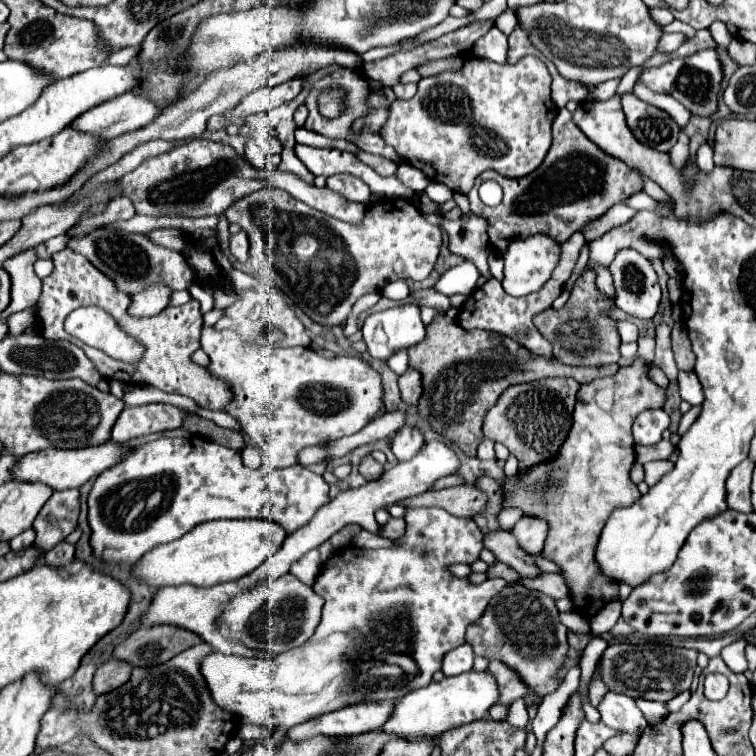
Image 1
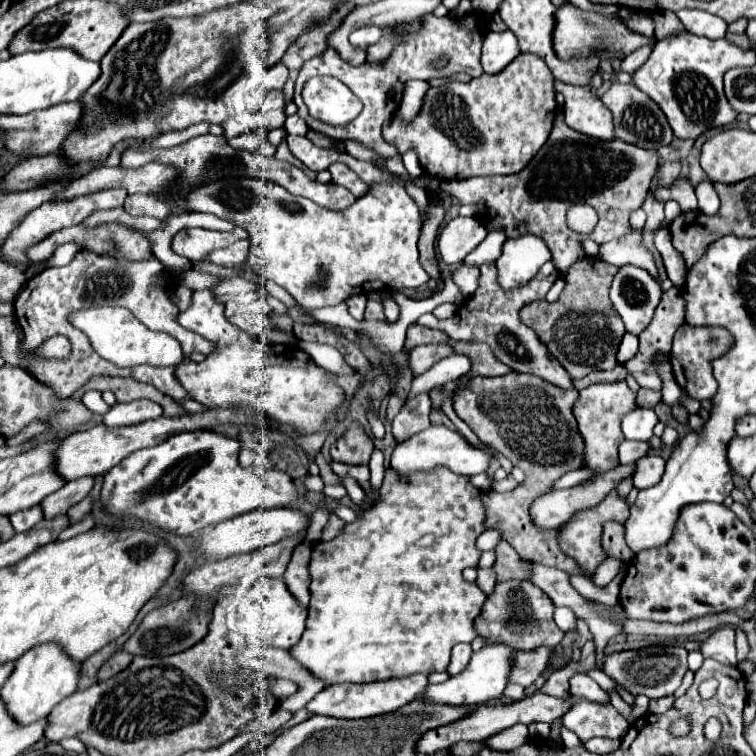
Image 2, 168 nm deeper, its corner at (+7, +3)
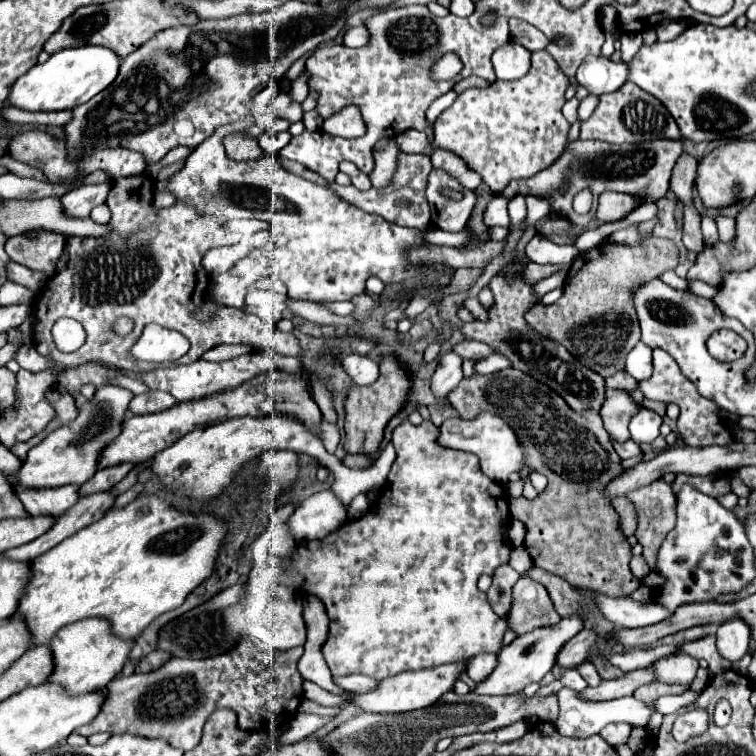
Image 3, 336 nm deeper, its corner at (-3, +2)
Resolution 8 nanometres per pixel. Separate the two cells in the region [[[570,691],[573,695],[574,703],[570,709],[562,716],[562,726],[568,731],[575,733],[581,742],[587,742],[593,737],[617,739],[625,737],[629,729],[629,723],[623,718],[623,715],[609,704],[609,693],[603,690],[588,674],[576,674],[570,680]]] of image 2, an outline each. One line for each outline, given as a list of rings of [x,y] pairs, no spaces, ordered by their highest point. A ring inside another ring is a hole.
[[[576,674],[570,680],[570,691],[573,699],[591,701],[593,704],[608,705],[609,693],[603,690],[588,674]]]
[[[574,699],[562,718],[561,725],[575,733],[583,743],[593,737],[620,740],[630,727],[611,704],[593,704],[580,699]]]

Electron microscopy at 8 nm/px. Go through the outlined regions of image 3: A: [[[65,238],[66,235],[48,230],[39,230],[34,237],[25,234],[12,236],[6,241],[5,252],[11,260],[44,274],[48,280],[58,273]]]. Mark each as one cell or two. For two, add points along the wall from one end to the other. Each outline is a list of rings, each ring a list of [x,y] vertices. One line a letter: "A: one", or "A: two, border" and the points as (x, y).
A: one

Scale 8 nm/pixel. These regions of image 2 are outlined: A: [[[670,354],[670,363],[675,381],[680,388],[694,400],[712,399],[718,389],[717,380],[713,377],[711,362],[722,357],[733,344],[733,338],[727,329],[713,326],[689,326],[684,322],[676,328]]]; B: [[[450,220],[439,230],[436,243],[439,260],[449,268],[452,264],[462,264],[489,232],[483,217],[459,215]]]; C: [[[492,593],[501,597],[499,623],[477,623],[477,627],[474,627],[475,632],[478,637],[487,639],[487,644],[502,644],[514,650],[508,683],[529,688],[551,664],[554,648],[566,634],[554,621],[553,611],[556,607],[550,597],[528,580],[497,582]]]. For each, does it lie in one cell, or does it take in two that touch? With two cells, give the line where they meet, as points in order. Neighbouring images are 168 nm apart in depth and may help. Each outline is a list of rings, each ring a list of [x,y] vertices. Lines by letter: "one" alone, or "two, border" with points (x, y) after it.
A: one
B: one
C: two, border (553, 648), (541, 645), (532, 650), (517, 650), (514, 652)

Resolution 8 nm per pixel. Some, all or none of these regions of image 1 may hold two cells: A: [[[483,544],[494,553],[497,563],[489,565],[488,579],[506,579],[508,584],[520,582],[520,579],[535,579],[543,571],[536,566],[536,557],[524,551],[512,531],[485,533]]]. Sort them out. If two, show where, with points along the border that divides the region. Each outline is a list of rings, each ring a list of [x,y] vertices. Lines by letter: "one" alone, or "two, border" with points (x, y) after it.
A: two, border (497, 561), (507, 563), (521, 578)

